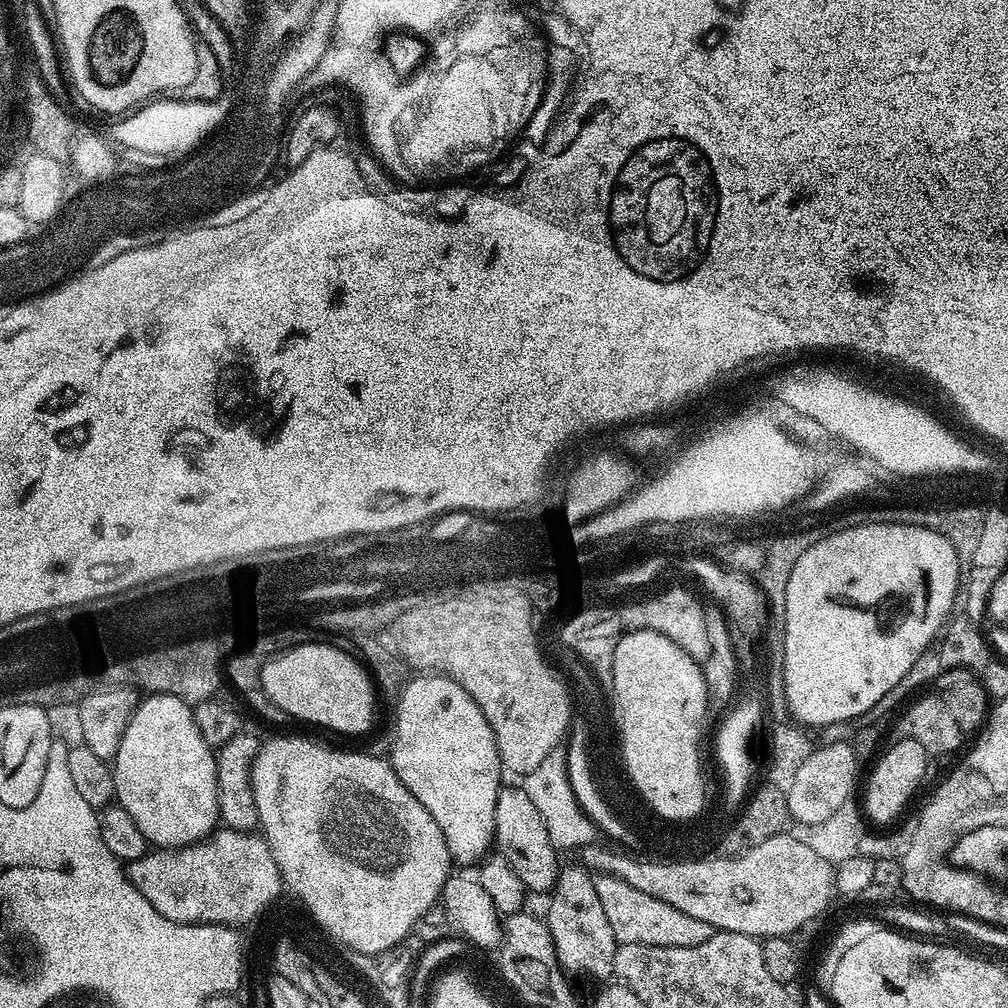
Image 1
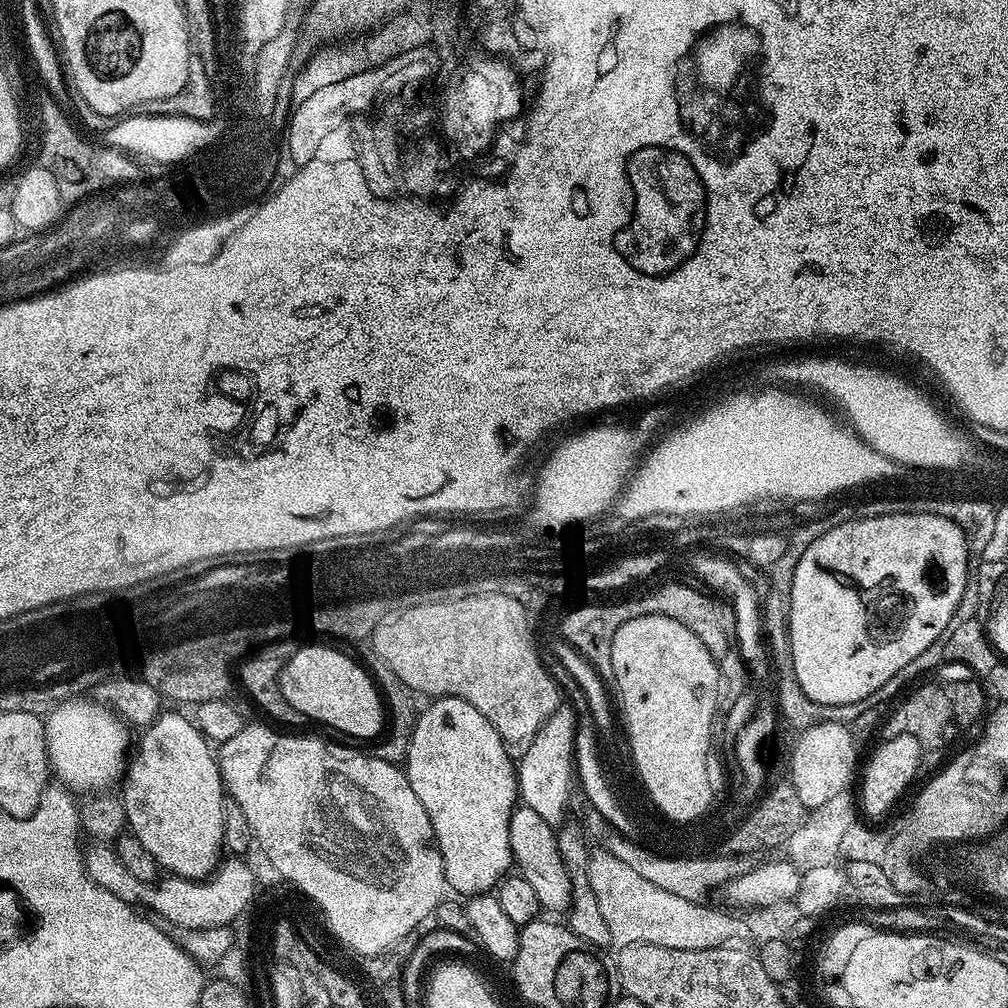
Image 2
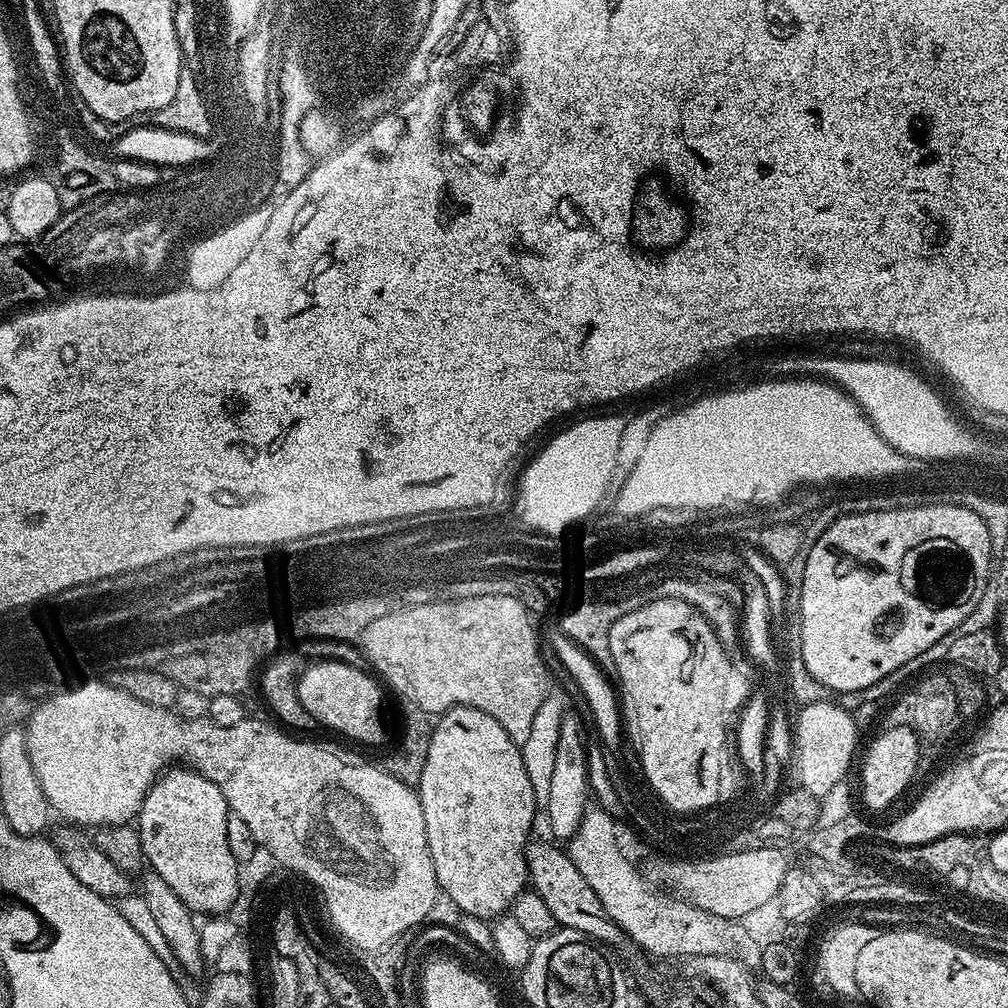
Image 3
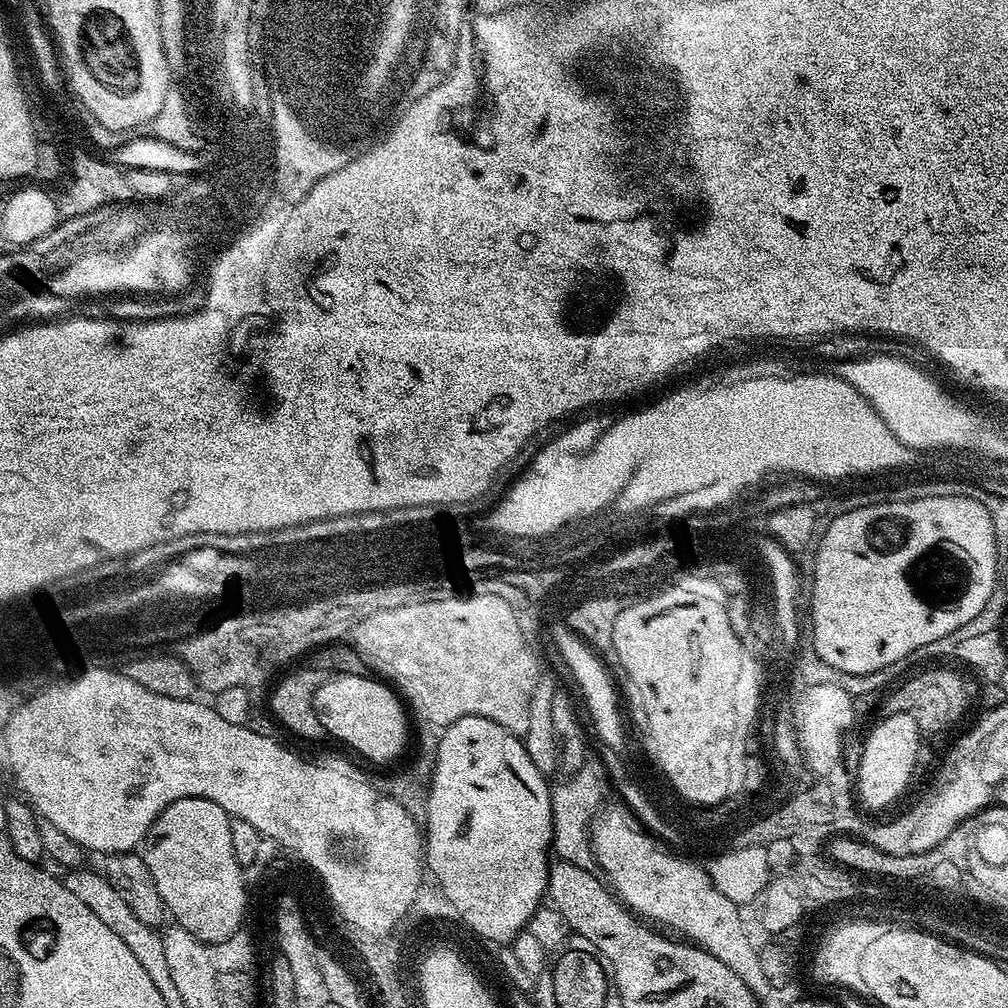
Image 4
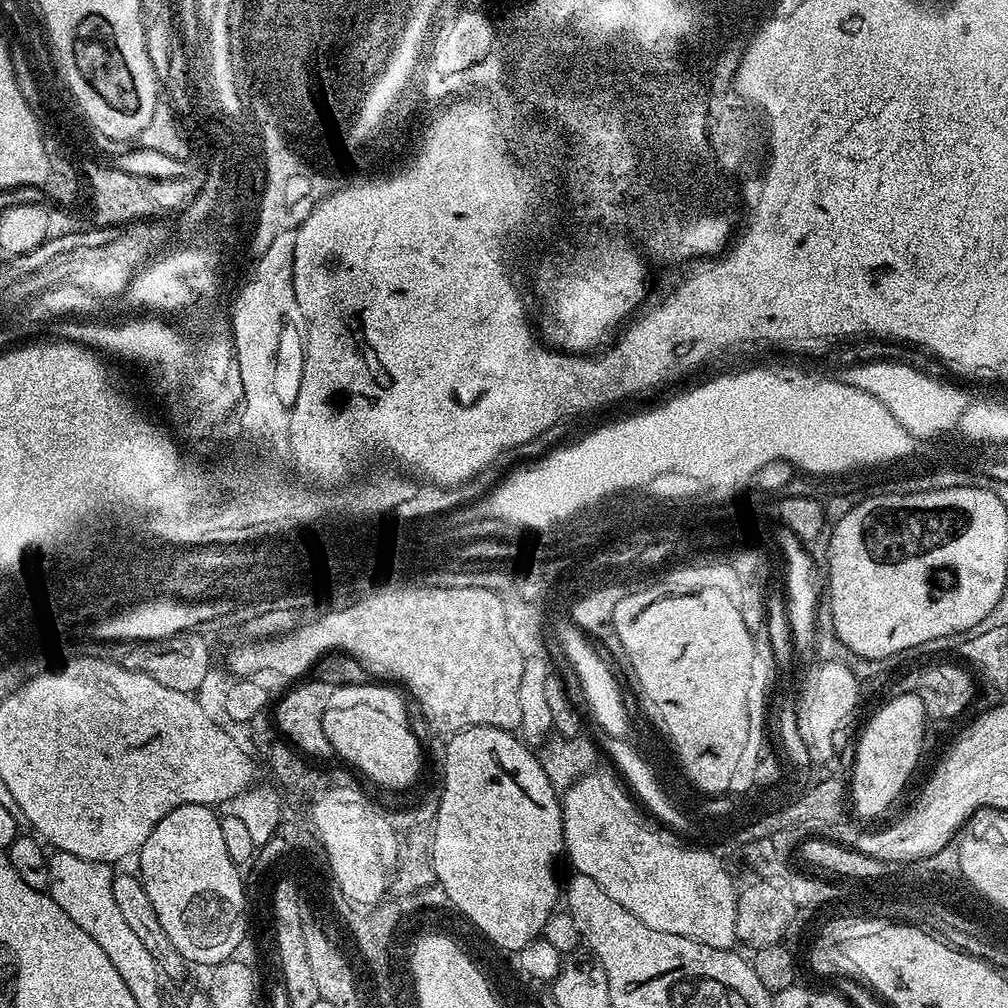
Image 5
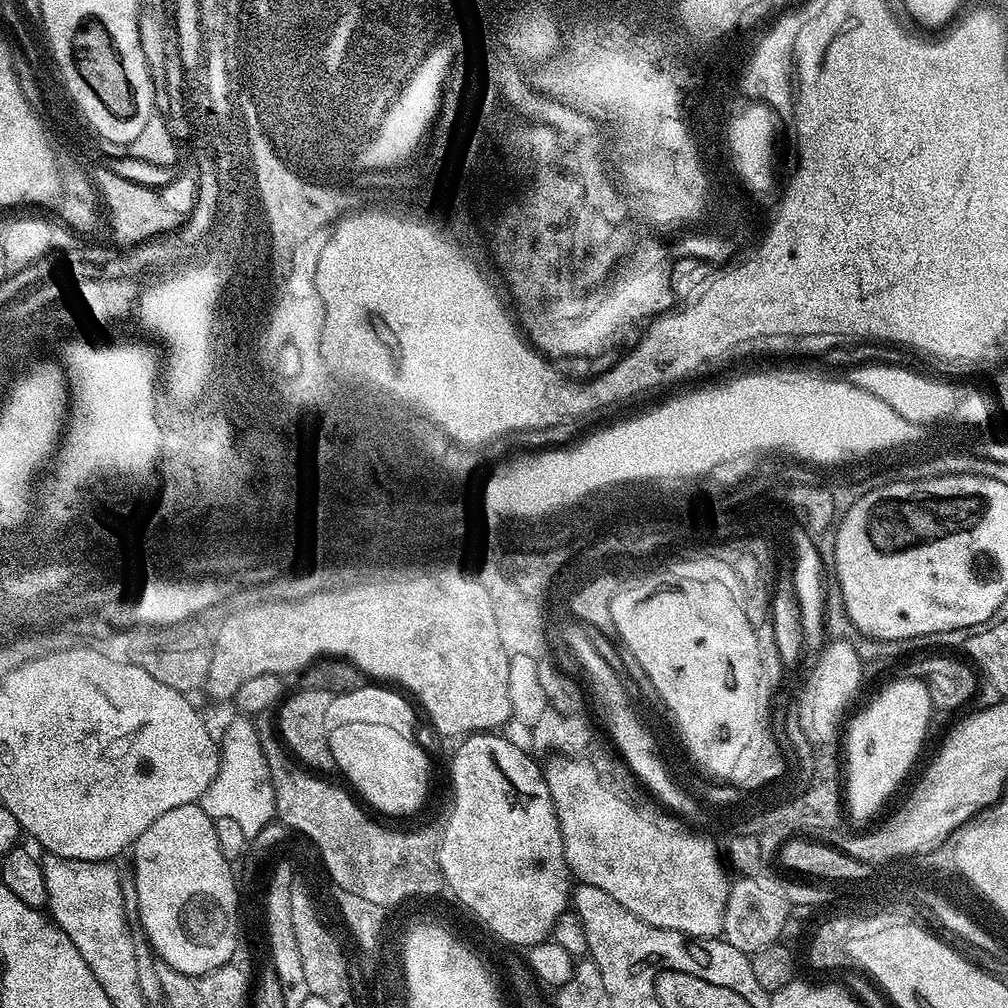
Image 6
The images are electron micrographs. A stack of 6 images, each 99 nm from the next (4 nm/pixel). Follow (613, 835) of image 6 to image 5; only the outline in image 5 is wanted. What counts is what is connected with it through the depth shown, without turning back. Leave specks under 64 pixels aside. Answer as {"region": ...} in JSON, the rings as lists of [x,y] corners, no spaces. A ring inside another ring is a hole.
{"region":[[[591,771],[587,776],[580,776],[578,779],[574,781],[568,788],[563,789],[562,792],[562,807],[564,809],[564,852],[566,853],[566,860],[568,856],[568,860],[570,863],[576,867],[575,871],[579,873],[579,875],[585,876],[586,878],[594,878],[594,882],[598,882],[598,886],[602,886],[602,890],[606,890],[606,894],[610,894],[610,898],[614,898],[614,902],[619,902],[622,906],[626,906],[626,910],[630,910],[630,914],[634,914],[634,918],[638,918],[643,924],[646,926],[650,926],[654,930],[662,930],[666,934],[682,934],[686,938],[690,938],[691,940],[697,940],[698,942],[702,942],[706,946],[714,946],[715,948],[727,948],[729,950],[735,949],[737,947],[738,941],[736,939],[736,923],[738,922],[738,910],[736,909],[736,898],[738,895],[737,885],[732,885],[732,876],[727,872],[725,861],[721,860],[718,857],[715,857],[714,854],[704,855],[704,852],[692,852],[685,851],[684,848],[680,848],[679,844],[676,844],[676,840],[669,836],[670,832],[662,831],[663,826],[654,822],[654,816],[649,814],[640,804],[637,804],[635,808],[632,808],[633,804],[637,801],[634,800],[632,803],[628,804],[628,802],[633,798],[632,796],[628,799],[624,800],[624,796],[620,796],[620,791],[625,788],[624,784],[621,784],[619,788],[616,788],[618,784],[612,784],[612,780],[608,780],[611,775],[611,771],[608,771],[605,776],[595,776],[595,774]]]}

